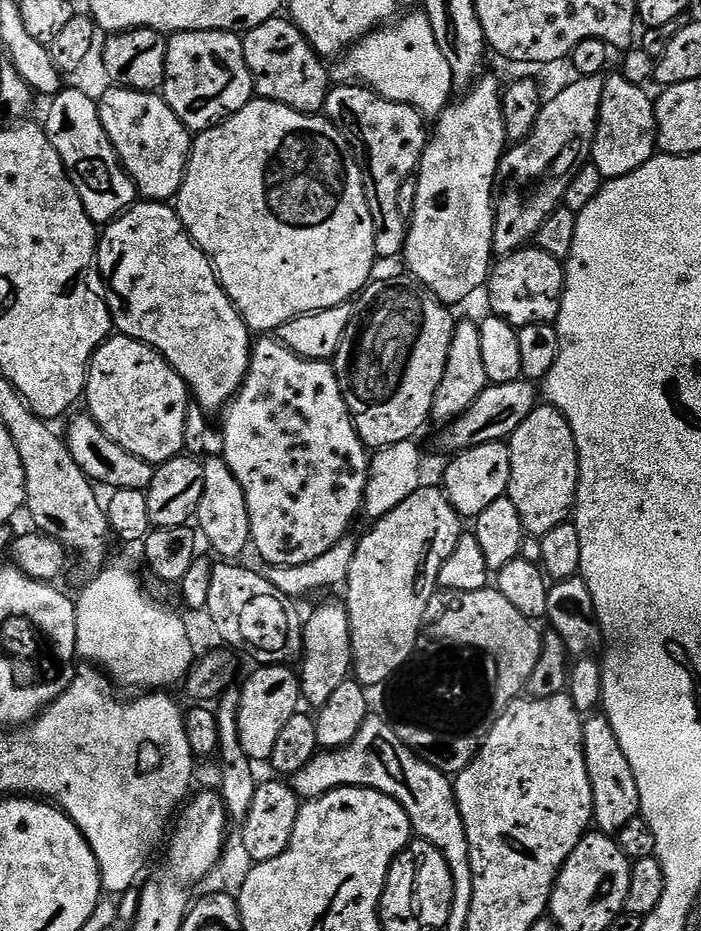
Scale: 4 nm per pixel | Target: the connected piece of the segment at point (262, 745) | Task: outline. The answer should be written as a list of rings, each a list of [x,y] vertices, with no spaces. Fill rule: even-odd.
[[[282,664],[260,666],[255,670],[257,672],[245,682],[244,688],[239,689],[238,734],[242,750],[246,750],[254,762],[268,762],[274,754],[274,742],[282,726],[286,726],[301,707],[300,678],[291,667]]]

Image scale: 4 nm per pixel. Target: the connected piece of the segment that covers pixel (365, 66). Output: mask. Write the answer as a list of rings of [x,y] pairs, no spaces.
[[[422,10],[409,11],[395,22],[389,22],[362,37],[335,64],[334,76],[335,79],[337,76],[337,81],[355,82],[371,88],[387,100],[416,109],[425,118],[439,117],[454,96],[450,62],[446,62],[442,50],[438,50],[434,30]]]

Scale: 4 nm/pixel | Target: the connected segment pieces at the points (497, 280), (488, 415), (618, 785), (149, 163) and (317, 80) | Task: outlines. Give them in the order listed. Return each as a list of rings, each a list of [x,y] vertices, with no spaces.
[[[525,246],[510,255],[497,259],[488,277],[486,293],[492,303],[491,315],[500,316],[519,330],[527,324],[546,324],[555,321],[560,314],[560,303],[564,293],[564,264],[535,246]]]
[[[521,378],[505,384],[490,384],[463,415],[445,427],[447,430],[442,444],[449,452],[461,452],[476,445],[489,444],[490,441],[503,441],[511,437],[512,432],[532,413],[537,404],[538,390],[533,381]]]
[[[592,714],[583,721],[582,746],[586,758],[586,770],[590,774],[590,790],[594,794],[592,819],[595,827],[605,834],[615,834],[630,822],[630,818],[640,815],[640,795],[638,782],[634,782],[634,770],[618,746],[618,734],[610,726],[608,717],[603,714]]]
[[[112,86],[109,89],[109,92],[98,100],[100,121],[129,178],[136,183],[137,193],[144,200],[175,201],[184,181],[184,172],[188,169],[188,154],[192,151],[193,133],[180,121],[178,114],[170,110],[163,95],[155,92],[139,92],[133,88],[119,86]]]
[[[273,18],[262,22],[262,26],[254,26],[243,33],[244,57],[246,66],[252,75],[252,86],[255,95],[261,100],[273,100],[287,108],[293,108],[299,112],[320,114],[324,111],[324,103],[330,91],[330,68],[325,61],[310,46],[305,36],[300,33],[296,24],[291,19]]]

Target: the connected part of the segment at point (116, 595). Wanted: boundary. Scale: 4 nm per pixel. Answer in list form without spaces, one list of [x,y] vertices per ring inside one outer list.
[[[105,567],[97,571],[96,576],[84,588],[76,601],[76,651],[79,659],[89,660],[89,665],[103,670],[117,685],[125,684],[136,690],[160,690],[164,684],[175,680],[183,681],[192,671],[192,640],[188,637],[188,628],[180,616],[175,616],[168,608],[163,608],[146,593],[140,592],[140,580],[128,568]]]

